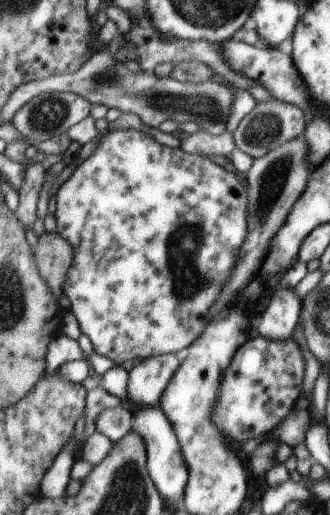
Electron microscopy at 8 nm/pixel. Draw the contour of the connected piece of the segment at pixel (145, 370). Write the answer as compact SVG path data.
M174 352L136 361L127 372L127 398L142 406L158 406L172 374L179 366Z

